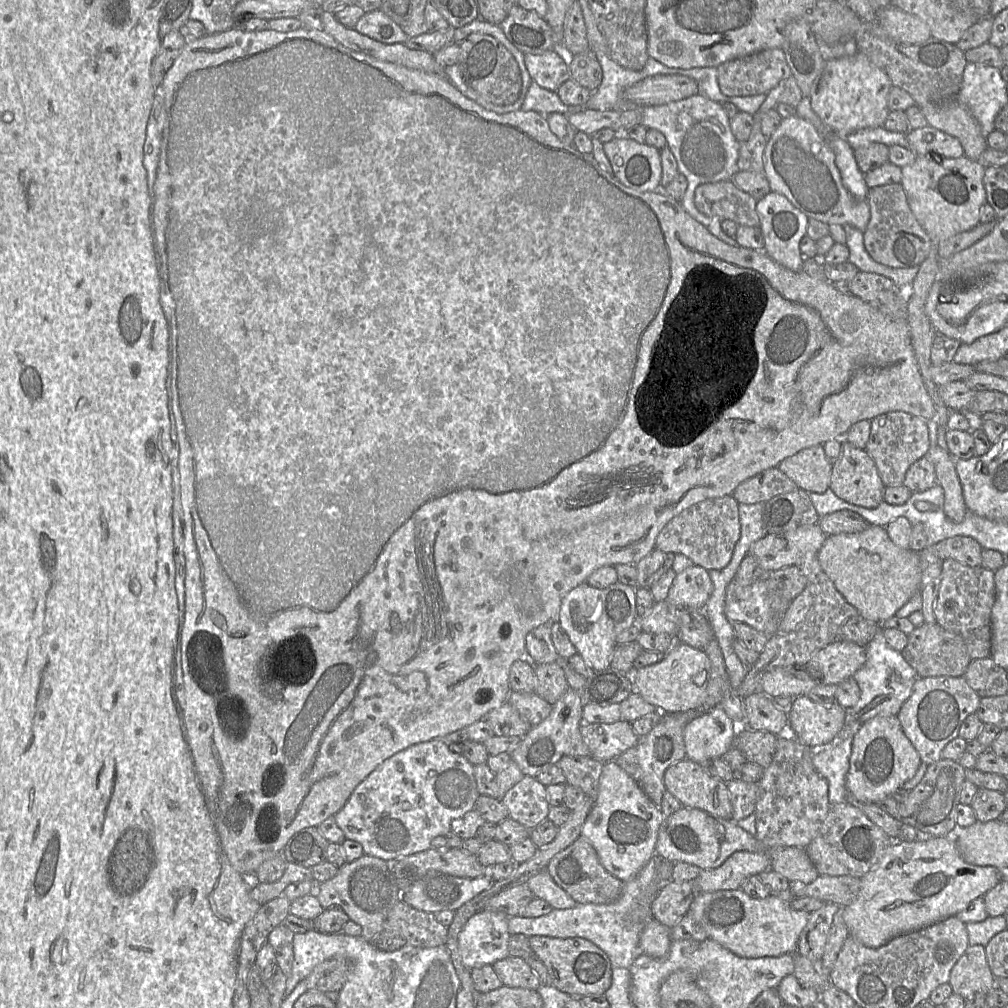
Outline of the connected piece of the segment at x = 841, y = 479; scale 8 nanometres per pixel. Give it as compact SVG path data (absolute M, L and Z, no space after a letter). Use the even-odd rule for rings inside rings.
M843 441L840 458L832 467L829 488L850 504L874 509L884 501L886 487L867 451Z

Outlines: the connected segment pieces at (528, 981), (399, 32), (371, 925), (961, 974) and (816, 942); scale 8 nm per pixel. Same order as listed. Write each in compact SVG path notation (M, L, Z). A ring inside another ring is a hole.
M508 955L492 966L503 985L537 990L542 984L532 968L521 957Z
M380 10L365 13L353 29L384 44L404 44L409 38L398 24Z
M369 855L345 863L337 874L314 890L324 909L337 906L349 916L351 921L362 927L362 937L369 941L383 931L383 924L392 907L401 900L401 892L390 874L387 861Z
M969 945L950 972L948 983L955 994L964 999L977 992L988 993L996 977L991 972L982 945Z
M826 902L821 908L810 913L799 936L797 953L809 959L822 958L833 916L839 907L833 902Z

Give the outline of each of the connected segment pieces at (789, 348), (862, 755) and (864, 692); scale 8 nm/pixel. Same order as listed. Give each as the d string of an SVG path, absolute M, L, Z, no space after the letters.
M232 27L226 31L213 33L213 34L207 34L206 36L203 36L203 37L198 38L198 39L195 39L195 38L188 38L187 39L187 43L184 47L183 51L175 59L175 61L173 62L171 67L166 71L161 84L157 88L157 93L160 93L163 96L165 107L170 107L170 110L169 110L170 120L171 120L171 107L173 107L173 98L175 96L177 89L179 88L181 83L189 75L191 75L195 71L205 69L205 68L210 68L210 67L216 67L218 65L221 65L222 63L226 63L226 62L242 61L244 59L251 57L254 54L262 51L262 50L265 50L266 48L273 47L273 46L281 43L284 40L294 39L294 38L309 39L309 40L312 40L312 41L314 41L314 42L316 42L322 46L334 48L334 49L360 61L360 62L366 63L366 64L378 69L386 77L388 77L391 81L393 81L395 84L397 84L399 87L401 87L402 89L404 89L406 91L413 92L413 93L421 93L421 94L440 95L440 96L444 97L445 99L447 99L454 106L458 107L459 109L461 109L463 111L468 111L469 113L471 113L474 116L480 116L481 118L485 119L488 122L495 122L495 123L500 123L502 125L514 127L514 128L520 130L522 133L526 134L528 137L530 137L534 141L538 142L539 144L541 144L547 148L558 149L560 151L566 151L566 152L569 152L569 153L575 155L576 157L586 161L587 163L592 165L595 168L595 170L604 179L606 179L609 183L613 184L615 187L617 187L619 190L621 190L625 194L628 194L629 196L632 196L634 198L638 198L638 199L642 200L643 202L645 202L650 207L650 209L652 210L653 214L656 217L659 228L661 230L661 233L663 235L663 238L664 238L665 243L666 243L667 248L668 248L668 253L669 253L669 258L670 258L670 281L669 281L669 285L668 285L668 288L666 290L664 299L663 299L658 311L656 312L655 316L650 321L650 323L647 325L647 327L644 329L644 331L640 337L640 340L638 343L638 350L636 352L636 358L635 358L634 369L633 369L633 373L632 373L632 379L631 379L631 383L630 383L630 386L628 388L622 409L620 410L620 412L617 415L616 419L614 420L613 424L611 425L611 427L607 431L606 435L602 438L602 440L599 442L599 444L595 448L593 448L591 451L589 451L587 454L585 454L581 458L575 460L574 462L571 462L569 465L567 465L562 470L559 470L558 472L556 472L551 478L547 479L546 481L544 481L544 482L542 482L536 486L530 487L530 488L524 488L524 489L513 490L513 491L491 491L489 489L484 489L484 488L479 488L479 487L460 487L460 488L454 489L454 490L446 492L446 493L442 493L440 495L436 495L435 497L428 499L423 504L421 504L411 514L409 519L407 519L407 521L403 525L401 525L393 533L393 535L389 538L387 543L383 546L382 550L380 551L379 555L377 556L375 563L371 567L371 569L352 588L352 590L339 603L339 605L336 608L333 608L329 611L321 611L321 610L316 610L314 608L310 608L307 606L299 606L299 607L293 607L290 609L284 609L284 610L278 611L271 616L258 616L252 612L252 610L249 608L247 603L244 601L243 596L241 595L239 589L237 588L235 583L232 581L232 579L229 577L227 572L224 570L224 568L220 562L220 559L219 559L218 555L216 554L216 552L215 552L215 550L214 550L214 548L213 548L213 546L212 546L212 544L208 538L208 534L207 534L206 530L204 529L204 527L202 526L202 523L198 517L198 511L196 508L196 498L195 498L195 479L194 479L192 452L190 450L190 444L189 444L189 442L185 436L184 425L183 425L181 416L177 416L176 409L174 406L172 406L172 410L173 410L173 414L174 414L174 418L175 418L175 423L176 423L176 434L177 434L177 437L179 437L179 440L177 440L177 442L178 442L177 465L178 465L179 492L180 492L180 503L181 503L181 522L183 524L183 536L184 536L183 550L184 550L185 571L186 571L185 595L184 595L184 600L183 600L183 604L184 604L183 626L182 626L182 630L181 630L181 665L182 665L182 679L183 679L183 686L184 686L184 707L183 707L183 709L181 709L181 715L183 718L183 723L184 723L184 728L185 728L185 738L186 738L186 741L188 743L188 747L190 749L190 753L191 753L193 764L194 764L194 769L195 769L195 772L196 772L196 775L198 778L198 782L200 784L201 791L204 795L204 799L205 799L207 808L210 811L210 814L212 816L217 834L218 834L221 848L222 848L224 854L226 855L228 861L233 866L233 868L236 869L243 876L249 877L249 880L251 882L256 881L256 871L258 870L259 866L264 861L271 859L275 855L282 854L283 848L285 847L286 843L289 841L289 839L294 834L296 834L297 832L299 832L302 829L307 828L307 827L317 827L319 824L321 824L328 817L335 815L344 806L344 804L346 803L346 801L348 800L348 798L350 797L351 793L356 788L356 786L360 782L362 782L384 760L391 757L395 753L397 753L403 749L406 749L407 747L409 747L413 744L429 741L432 739L440 739L441 737L444 737L445 735L450 734L454 731L466 728L469 725L475 723L476 721L478 721L480 719L484 719L485 715L488 712L490 712L491 710L493 710L495 708L500 707L503 703L505 703L508 699L510 692L511 692L510 685L509 685L510 667L511 667L512 663L515 662L516 660L526 657L526 646L525 646L526 635L531 630L535 629L536 627L538 627L540 625L549 624L550 622L556 621L557 615L558 615L558 612L560 609L561 601L564 598L564 596L568 592L570 592L572 589L577 587L578 585L586 582L587 578L595 570L597 570L601 567L604 567L604 566L614 566L617 564L635 565L640 560L642 560L644 557L646 557L649 553L651 553L655 549L656 539L657 539L657 536L659 535L659 533L661 532L661 530L668 524L668 522L671 519L673 519L675 516L680 514L683 510L689 508L690 506L692 506L698 502L704 501L706 499L720 498L720 497L724 497L727 495L732 495L735 488L738 485L740 485L742 482L754 477L755 475L757 475L757 474L759 474L759 473L761 473L767 469L777 467L780 464L780 462L782 460L784 460L785 458L790 457L792 455L795 455L799 451L806 449L808 447L812 447L815 445L823 445L827 441L833 440L833 439L842 439L842 437L847 433L847 431L850 429L850 427L859 421L862 421L862 420L871 421L875 417L878 417L882 414L885 414L888 412L893 412L893 411L906 412L906 413L912 414L914 416L920 417L926 421L931 420L931 419L935 418L935 416L936 416L936 408L935 408L934 402L932 400L931 395L929 394L929 391L927 390L927 388L925 386L924 379L921 375L921 372L920 372L920 369L918 366L918 362L917 362L914 348L912 345L911 331L910 331L910 327L909 327L907 320L894 319L893 317L887 315L886 313L875 308L874 306L864 302L860 298L850 294L848 291L843 290L842 286L836 286L836 284L834 284L832 282L822 281L822 280L816 279L816 278L813 278L803 271L794 272L794 271L791 271L789 269L786 269L785 267L779 265L774 260L772 260L769 256L767 256L764 253L764 251L756 251L754 249L744 248L744 247L741 247L739 245L738 246L731 246L729 244L726 244L725 242L723 242L722 240L718 239L713 234L711 234L704 225L702 225L700 222L698 222L697 220L692 218L690 216L690 214L683 208L681 201L676 201L672 197L668 196L667 194L665 194L662 191L662 189L659 189L659 191L643 192L643 191L636 191L632 188L629 188L629 187L623 185L620 181L618 181L613 176L612 173L609 173L604 168L602 168L602 166L593 157L592 153L581 153L576 149L576 147L573 144L563 143L550 130L549 124L548 124L546 117L544 115L542 115L536 111L516 110L516 111L511 111L511 112L499 114L499 113L496 113L494 111L487 110L484 107L477 104L475 101L464 96L447 79L447 77L444 76L444 74L431 74L431 73L427 73L427 72L424 72L421 70L409 69L409 68L406 68L406 67L398 65L398 64L393 64L393 63L377 60L377 59L375 59L369 55L358 53L356 51L353 51L353 50L343 46L342 44L337 42L334 38L332 38L330 35L328 35L322 31L315 30L315 29L307 29L307 28L301 27L301 28L298 28L296 30L290 31L290 32L278 32L278 31L271 30L271 29L260 30L260 31L243 31L243 30L240 30L236 27Z
M897 715L876 716L862 723L854 734L846 776L849 801L862 805L890 797L914 777L921 763L919 753L903 732Z
M879 629L877 633L875 634L874 638L867 644L866 648L866 662L865 664L855 672L853 675L855 681L857 682L858 686L861 690L861 696L859 701L851 708L846 710L851 710L853 715L857 715L863 708L865 708L874 698L883 695L888 694L893 691L891 688L891 677L893 675L897 675L900 680L899 683L907 682L911 679L917 679L918 674L916 670L904 659L901 652L898 652L894 649L892 649L890 646L888 646L884 634L883 629Z

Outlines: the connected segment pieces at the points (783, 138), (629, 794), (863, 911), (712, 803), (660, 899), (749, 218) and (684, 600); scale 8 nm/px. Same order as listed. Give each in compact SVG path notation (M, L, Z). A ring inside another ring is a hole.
M796 114L782 119L767 140L763 158L771 191L784 195L808 218L828 225L848 224L865 232L870 220L869 205L866 200L855 200L844 187L833 150L811 123Z
M615 760L603 764L598 793L593 807L581 830L581 836L587 839L597 852L603 867L623 882L632 879L656 855L655 847L664 814L644 793L642 788L629 776Z
M933 837L927 841L893 841L877 865L860 878L860 890L852 903L843 907L843 918L849 936L869 948L885 945L892 938L920 930L948 917L955 916L973 900L992 889L1002 880L993 866L967 863L960 855L954 837Z
M683 759L669 766L664 785L682 807L695 808L725 820L732 817L732 804L727 782L709 774L701 764Z
M669 881L651 903L652 918L672 928L687 913L697 894L693 881Z
M730 180L699 185L695 189L694 203L707 216L732 220L738 225L760 227L757 201Z
M694 564L676 574L666 600L677 607L703 610L712 591L708 571Z

